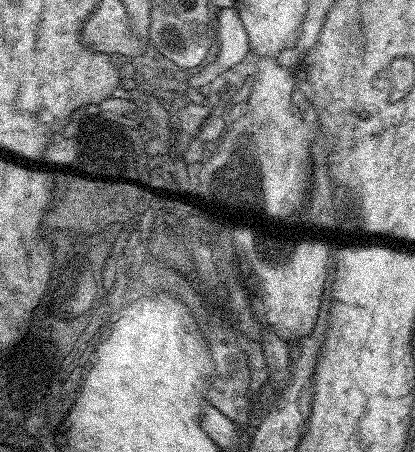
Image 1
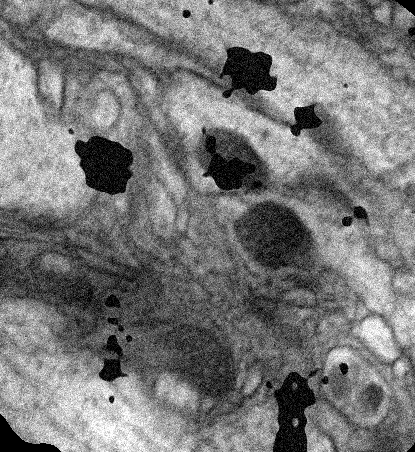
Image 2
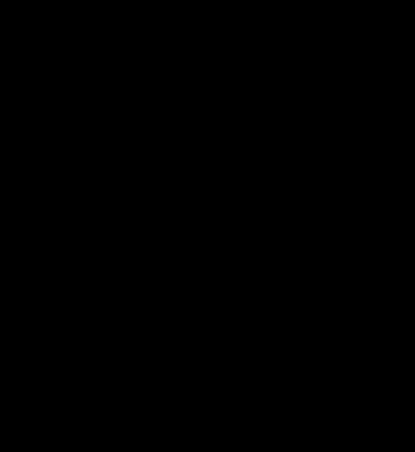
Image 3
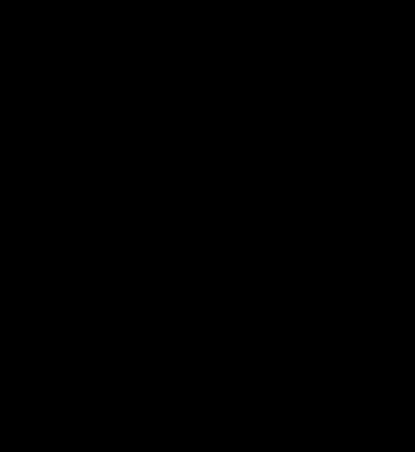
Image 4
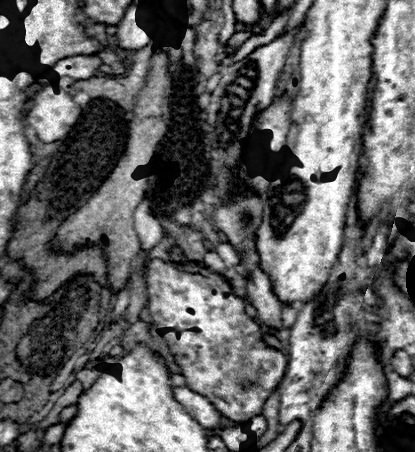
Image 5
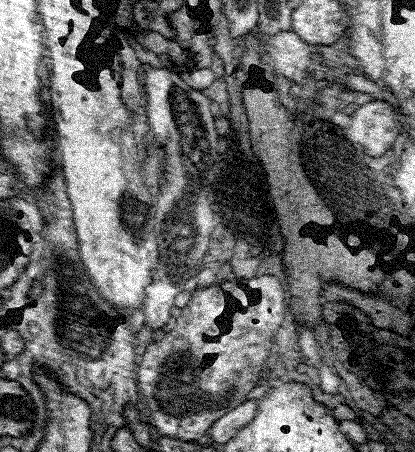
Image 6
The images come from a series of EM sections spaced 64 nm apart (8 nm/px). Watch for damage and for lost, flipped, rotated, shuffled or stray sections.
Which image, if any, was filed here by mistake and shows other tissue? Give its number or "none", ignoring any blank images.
none

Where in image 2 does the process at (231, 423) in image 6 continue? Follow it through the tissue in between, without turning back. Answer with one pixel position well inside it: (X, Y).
(51, 82)

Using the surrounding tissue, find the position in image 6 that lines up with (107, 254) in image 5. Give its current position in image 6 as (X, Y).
(314, 271)

